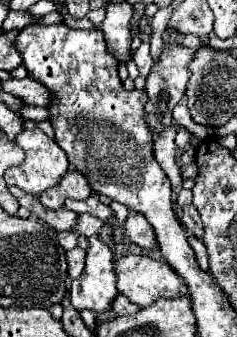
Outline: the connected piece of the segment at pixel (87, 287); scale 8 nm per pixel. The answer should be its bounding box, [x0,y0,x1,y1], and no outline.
[70,234,118,310]

